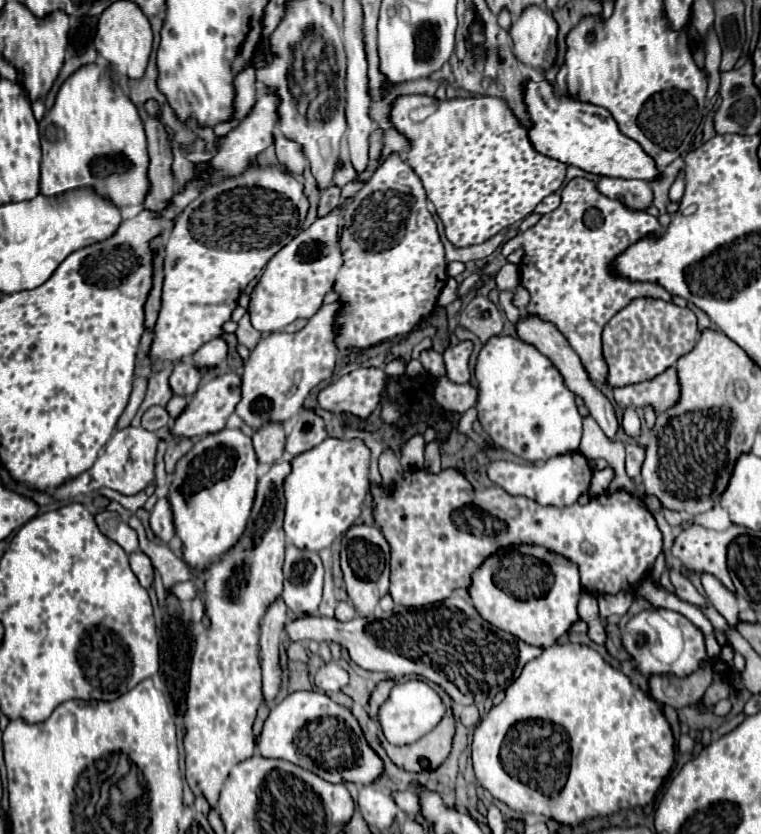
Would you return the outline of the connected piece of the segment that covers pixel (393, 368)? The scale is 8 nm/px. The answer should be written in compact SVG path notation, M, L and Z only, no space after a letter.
M397 356L397 358L393 358L393 360L389 360L387 364L385 364L385 372L389 374L389 376L401 376L403 372L405 372L405 362L403 362L403 358L401 356Z

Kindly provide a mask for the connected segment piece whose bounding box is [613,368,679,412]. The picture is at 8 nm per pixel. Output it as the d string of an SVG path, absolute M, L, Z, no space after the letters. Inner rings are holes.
M669 368L649 382L615 388L613 396L621 408L627 408L627 406L645 408L647 404L651 404L657 412L663 412L669 406L673 406L679 398L677 372L675 372L675 368Z

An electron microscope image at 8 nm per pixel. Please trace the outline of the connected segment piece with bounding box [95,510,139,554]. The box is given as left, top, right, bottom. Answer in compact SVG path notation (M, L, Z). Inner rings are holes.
M105 510L105 512L97 514L95 520L97 520L99 530L101 530L107 538L111 538L113 542L117 542L127 554L129 554L129 552L135 552L135 550L139 548L135 530L133 530L129 524L125 524L125 522L119 518L117 512Z

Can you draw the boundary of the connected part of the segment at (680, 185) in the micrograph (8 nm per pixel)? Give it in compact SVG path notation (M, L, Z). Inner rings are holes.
M681 170L681 172L679 172L679 176L675 178L673 186L671 186L669 198L671 198L673 202L679 202L679 200L681 200L681 196L683 196L683 190L685 190L685 172Z

